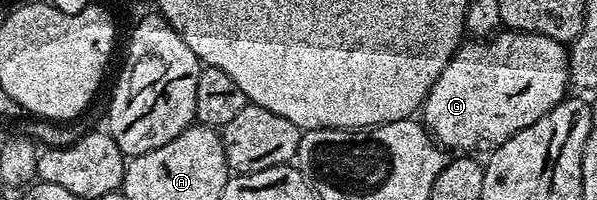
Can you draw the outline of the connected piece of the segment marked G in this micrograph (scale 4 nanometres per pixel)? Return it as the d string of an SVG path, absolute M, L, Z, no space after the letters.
M505 29L487 40L468 40L456 49L456 54L442 68L422 107L422 121L428 133L441 146L452 152L491 152L522 128L530 128L534 120L546 116L570 90L568 55L565 43L550 40L541 34L521 34Z

